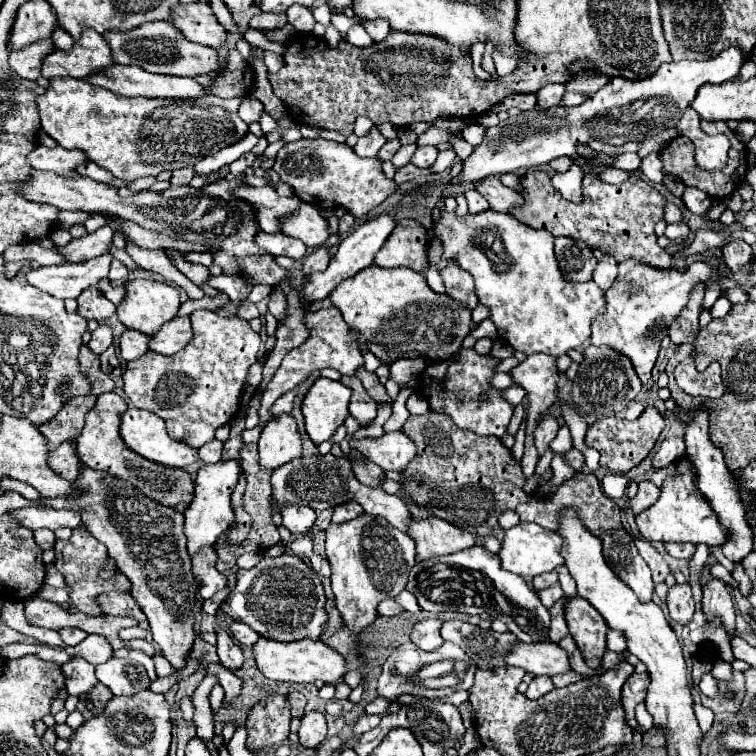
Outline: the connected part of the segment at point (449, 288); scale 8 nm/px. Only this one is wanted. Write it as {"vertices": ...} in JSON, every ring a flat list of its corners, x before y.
{"vertices":[[450,266,450,270,444,270,442,280,446,284,446,294,450,294,452,300,464,304,470,310,478,306,478,298,474,294,474,280,466,272,458,270,458,266]]}

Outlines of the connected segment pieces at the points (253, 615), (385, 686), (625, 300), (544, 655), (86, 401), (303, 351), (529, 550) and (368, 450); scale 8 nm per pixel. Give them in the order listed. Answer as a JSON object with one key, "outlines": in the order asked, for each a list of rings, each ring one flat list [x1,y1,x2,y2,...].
{"outlines":[[[294,554,278,558,262,558,250,570,238,570,238,584,222,602,222,612,234,622,248,624,264,638,278,642,294,642,302,638,318,640,326,630,328,614,324,610,326,596,318,574]],[[406,642,406,644,398,646,398,648,390,654,390,658,386,660,386,664,384,664,384,668,382,668,382,676,380,676,380,680,378,680,378,694,384,696,384,698,396,698,396,696,400,696,400,694,418,694,418,696,424,696,424,698,442,698,442,696,448,696,448,694,452,694,452,692,456,692,456,690,468,690,468,688,472,686,474,672,478,670,478,666,474,666,472,662,470,662,468,670,464,672,466,682,460,682,456,688,432,690,432,688,424,688,422,684,414,684,414,682,412,682,414,676,420,672,420,668,424,668,426,664,438,662,438,660,466,660,466,662,468,662,468,656,466,656,466,652,464,652,460,646,456,646,456,644,452,644,452,642,444,642,442,646,438,646,438,648,432,650,432,652,424,652,424,650,420,650,420,648,418,648,416,644,412,644,412,642]],[[624,260,618,264,618,276,606,292,606,312,592,322,590,344,594,346,612,346,614,350,630,356,634,362,636,374,642,384,652,376,654,362,658,358,660,340,668,336,670,322,680,314,688,302,692,286,698,282,708,284,718,276,718,264,712,262,692,262,684,274,678,270,658,270,652,266,642,266,642,262]],[[516,642,514,648,506,654,504,662,508,666,520,666,536,676,554,676,570,670,566,652,552,642]],[[80,396,74,398,70,404,66,404,50,422,38,426,38,432,46,438,48,450,54,450,62,442,70,438,78,438,82,426,84,426,84,416,86,412,94,406,96,398,94,396]],[[324,308,324,310,316,310,304,316,304,326,308,330,308,338,302,346,290,350,284,360,282,366,276,370,276,374,272,376,272,380,266,386,266,392,262,396,262,406,260,406,260,426,264,426,270,416,268,410,270,406,288,390,296,388,302,380,306,380,310,376,310,372,314,370,322,370,322,368,334,368,340,374,356,374,356,370,360,366,364,366,364,358,362,358,362,348,358,344,358,338,346,328,346,322,342,322,342,314,338,314,338,310,334,308]],[[520,522,518,526,510,528,504,532,504,540,502,540,502,548,498,552,500,558,500,566,508,572,514,572,518,576,538,576,544,572,554,570,556,566,564,564,564,558,560,556,560,546,562,546,562,538,558,532,550,532,544,530,542,526,534,526,528,522]],[[400,430,388,432,380,438,352,440,350,446,362,452,370,462,378,464,382,470,404,470,406,464,416,456,416,446]]]}

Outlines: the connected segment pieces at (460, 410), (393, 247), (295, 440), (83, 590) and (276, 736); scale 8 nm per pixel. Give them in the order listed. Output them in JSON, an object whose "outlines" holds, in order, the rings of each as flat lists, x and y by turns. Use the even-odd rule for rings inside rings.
{"outlines":[[[460,350,454,358,430,364,422,374,420,392,426,396,432,412,448,414,458,426,466,430,474,430,480,436,498,436,506,434,508,422,512,418,514,408,508,402,502,402,502,392,494,390,488,380,494,376,494,366,498,360,490,356,480,356,474,350],[486,392,488,400,480,402,478,394]],[[410,218,398,220,394,232,382,250,378,250,374,264,380,268,406,266,422,272,422,266,426,266,426,242,422,242,422,226]],[[282,414,264,426,262,436,258,440,262,468,276,470,286,462,300,458,300,452,302,452,300,434,296,430,296,420,290,414]],[[76,528,72,532,72,536,68,540,56,540,56,568,62,572,66,584,72,588,70,592,70,612,86,612,86,614,102,614,98,610,98,604,94,602,94,598,102,592,112,592,112,590,118,590,118,592,128,592,130,590,130,580,126,580,126,576,122,572,118,572,118,576,114,580,100,580,98,578,98,572,102,570,102,566,106,564,106,548,102,546,102,542,98,542,96,538,90,536,90,532,86,528]],[[272,696,256,704,248,716,248,748,260,750,280,744,290,734,290,704,284,696]]]}

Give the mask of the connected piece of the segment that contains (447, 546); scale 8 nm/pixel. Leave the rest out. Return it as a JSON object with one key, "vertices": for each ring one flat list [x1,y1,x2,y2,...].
{"vertices":[[410,518,408,536,416,542,416,558,436,558,442,554,452,554,456,550,466,550,476,544,476,536,460,530,440,518]]}

